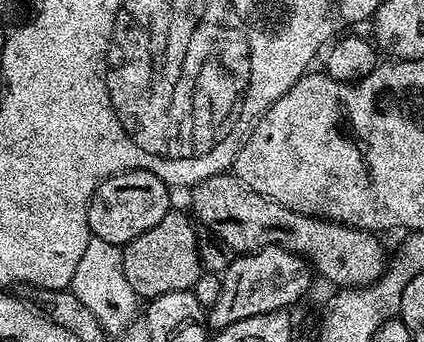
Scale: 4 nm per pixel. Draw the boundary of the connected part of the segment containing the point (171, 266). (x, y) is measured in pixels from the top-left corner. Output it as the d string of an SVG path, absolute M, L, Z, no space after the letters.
M169 210L158 226L150 226L146 234L138 234L138 238L123 245L126 282L130 282L137 297L151 298L171 292L187 292L195 289L196 279L202 275L196 241L197 225L187 211L176 211Z

